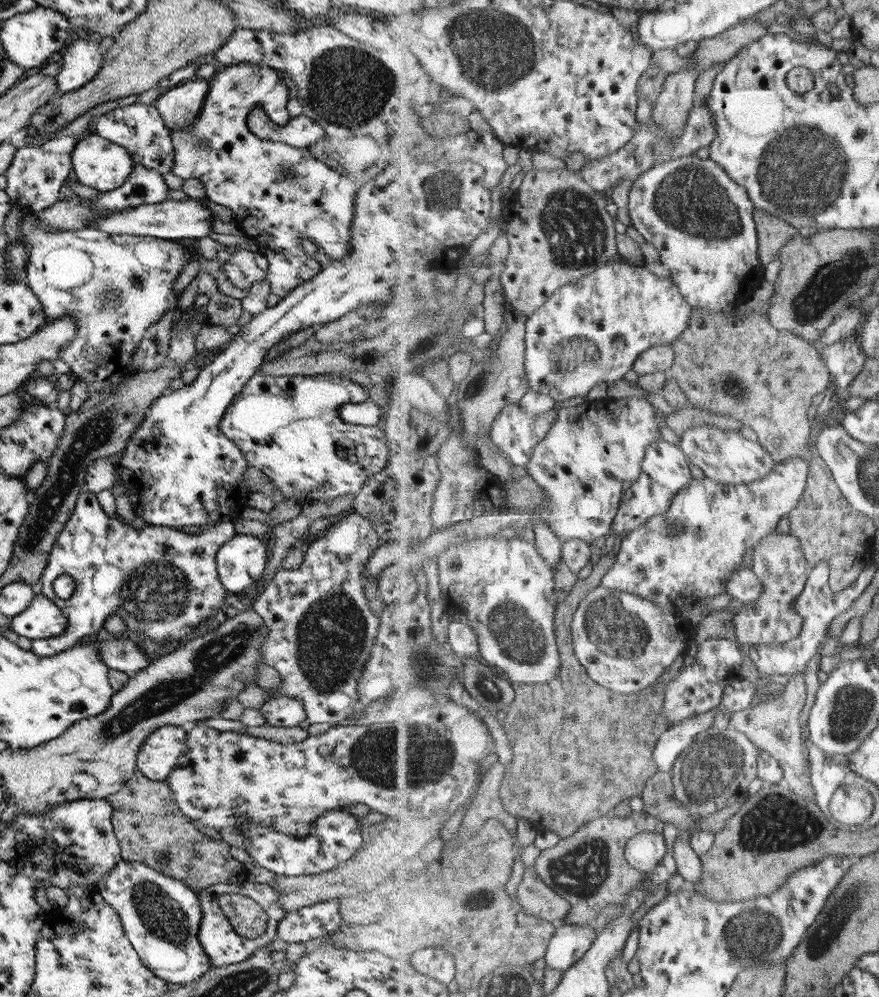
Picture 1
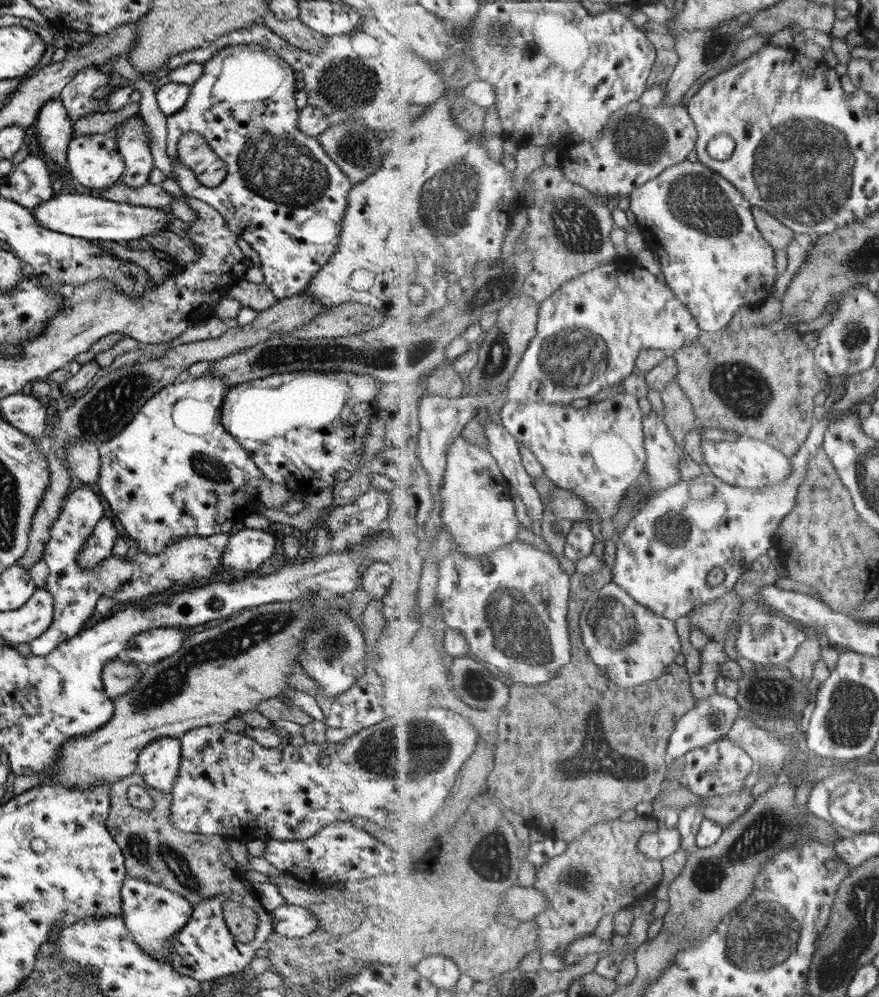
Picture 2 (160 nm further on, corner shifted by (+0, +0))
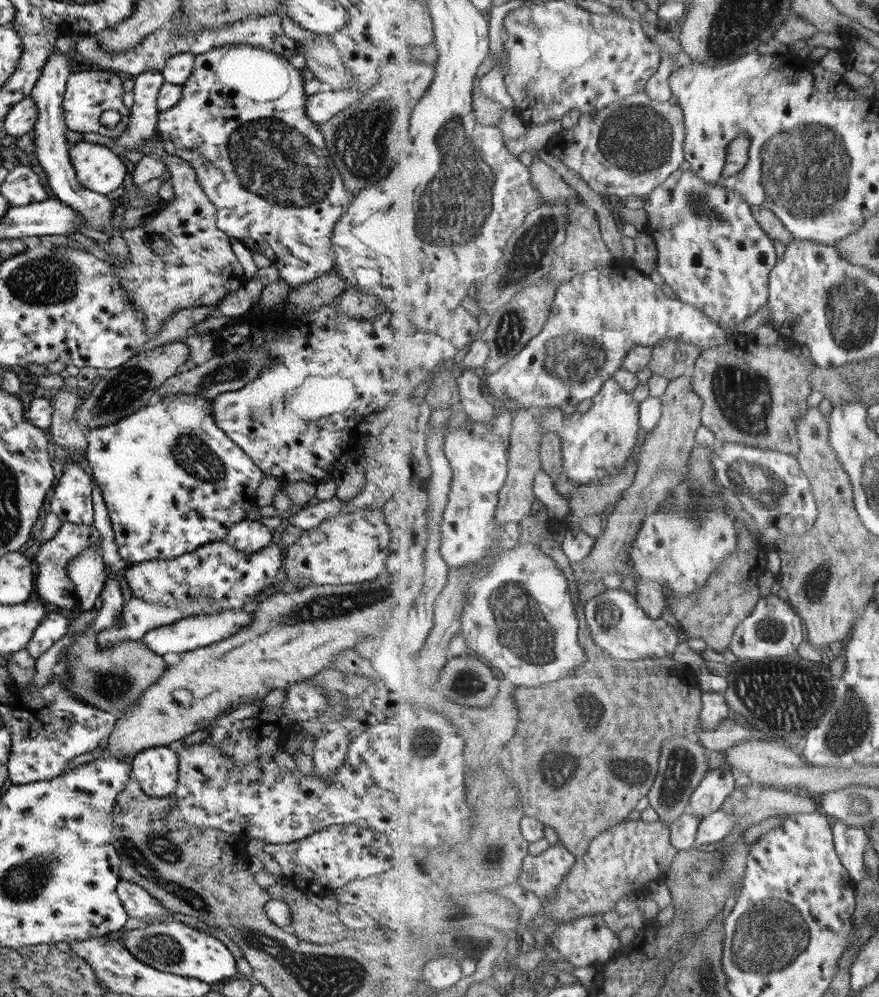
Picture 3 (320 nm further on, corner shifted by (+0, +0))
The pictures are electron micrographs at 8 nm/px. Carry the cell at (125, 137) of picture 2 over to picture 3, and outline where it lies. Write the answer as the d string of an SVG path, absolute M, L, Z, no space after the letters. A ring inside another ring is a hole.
M144 70L134 76L129 123L124 133L114 139L115 145L128 149L137 148L153 136L159 111L156 96L163 82L162 74L156 70Z

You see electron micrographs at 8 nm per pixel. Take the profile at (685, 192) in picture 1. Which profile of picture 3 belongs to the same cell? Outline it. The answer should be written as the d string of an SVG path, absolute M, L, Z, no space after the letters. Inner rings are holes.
M688 169L674 172L644 199L648 219L645 232L656 240L657 270L679 299L700 308L728 331L763 308L771 295L772 270L779 256L775 241L757 222L751 205L736 190L725 188L722 182L707 184Z

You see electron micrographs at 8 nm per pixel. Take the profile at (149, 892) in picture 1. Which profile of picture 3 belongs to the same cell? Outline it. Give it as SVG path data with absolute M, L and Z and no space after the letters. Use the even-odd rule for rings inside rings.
M119 879L115 885L115 890L121 906L129 918L153 918L154 923L157 923L157 920L161 920L163 923L162 918L174 914L174 912L166 910L160 902L156 902L144 888L136 884Z

